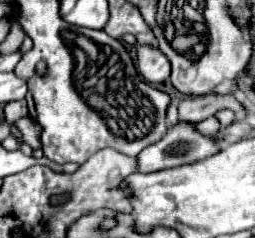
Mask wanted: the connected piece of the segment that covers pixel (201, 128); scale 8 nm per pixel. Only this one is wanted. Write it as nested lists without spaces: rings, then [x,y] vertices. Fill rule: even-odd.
[[[214,116],[196,124],[197,131],[205,136],[213,136],[218,130],[220,130],[220,128],[221,124]]]

